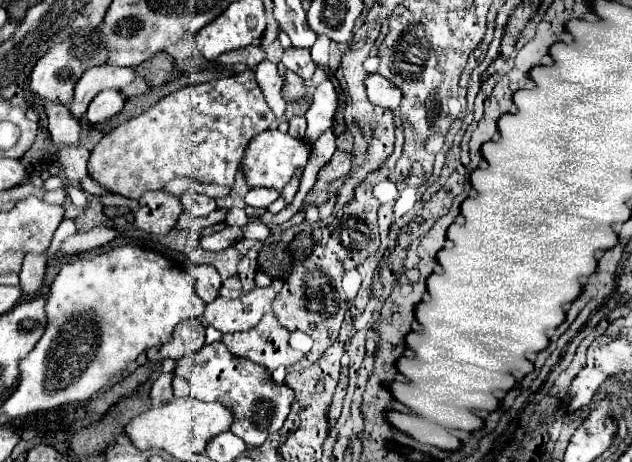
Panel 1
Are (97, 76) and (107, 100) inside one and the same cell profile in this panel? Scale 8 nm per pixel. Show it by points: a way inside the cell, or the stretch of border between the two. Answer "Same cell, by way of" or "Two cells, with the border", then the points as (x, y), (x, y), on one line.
Two cells, with the border (85, 116), (92, 99), (98, 93), (108, 89), (120, 90)

